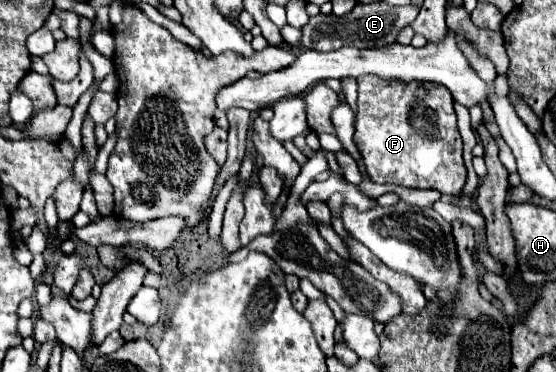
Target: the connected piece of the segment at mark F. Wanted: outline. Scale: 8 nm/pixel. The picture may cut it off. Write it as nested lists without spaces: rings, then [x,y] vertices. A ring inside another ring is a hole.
[[[362,76],[358,78],[358,114],[356,114],[356,142],[360,146],[362,158],[366,162],[366,170],[368,176],[372,178],[372,182],[376,184],[398,184],[398,186],[406,186],[406,188],[420,188],[420,190],[438,190],[440,194],[452,194],[458,196],[466,184],[466,166],[462,160],[462,138],[460,132],[456,128],[456,112],[452,106],[452,94],[448,92],[448,88],[442,88],[442,84],[402,84],[396,80],[378,80],[378,76]],[[410,116],[416,116],[416,130],[410,124]]]

